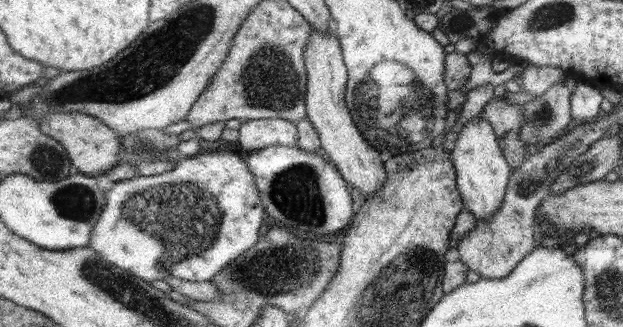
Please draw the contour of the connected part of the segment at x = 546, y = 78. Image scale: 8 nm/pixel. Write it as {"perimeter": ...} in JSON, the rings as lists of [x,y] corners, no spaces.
{"perimeter":[[[528,65],[518,76],[521,90],[534,95],[541,95],[550,85],[561,84],[570,77],[568,71],[559,67]]]}

